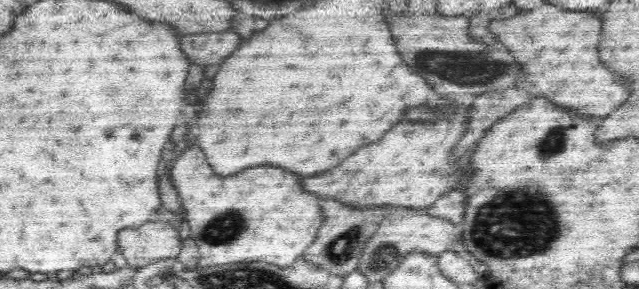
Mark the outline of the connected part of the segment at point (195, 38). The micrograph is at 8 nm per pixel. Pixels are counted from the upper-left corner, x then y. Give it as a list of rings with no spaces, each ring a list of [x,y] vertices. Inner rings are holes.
[[[207,31],[207,33],[193,33],[179,37],[181,51],[189,57],[191,63],[205,65],[205,63],[221,63],[227,57],[227,51],[235,47],[235,43],[241,39],[231,32]]]

